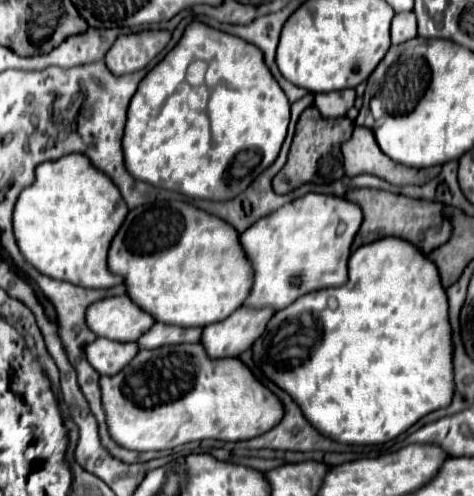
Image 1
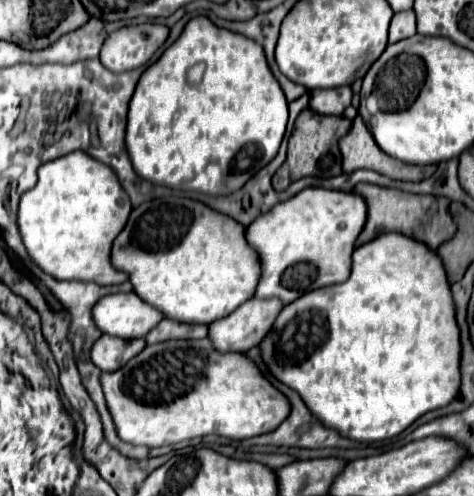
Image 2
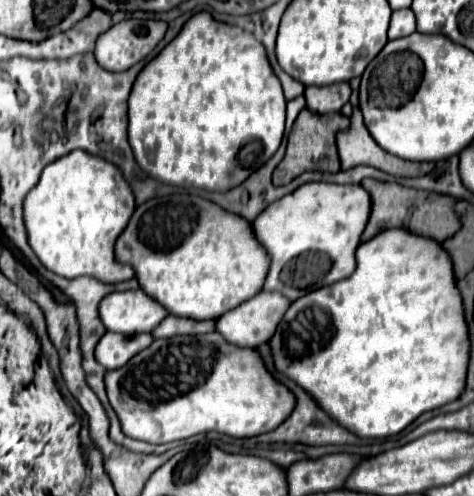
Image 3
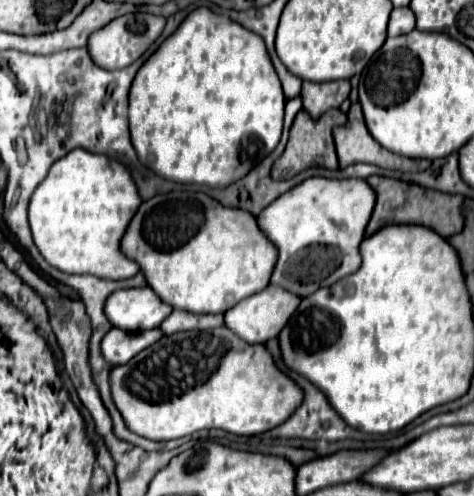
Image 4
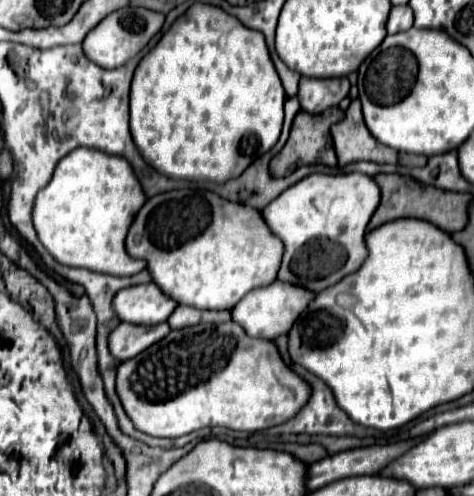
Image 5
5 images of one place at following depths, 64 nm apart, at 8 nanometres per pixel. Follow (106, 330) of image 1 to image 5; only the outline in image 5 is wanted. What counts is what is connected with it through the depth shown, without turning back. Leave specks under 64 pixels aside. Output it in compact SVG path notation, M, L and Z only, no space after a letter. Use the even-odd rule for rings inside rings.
M140 284L120 290L112 300L112 310L120 322L154 326L166 322L178 304L168 300L154 284Z

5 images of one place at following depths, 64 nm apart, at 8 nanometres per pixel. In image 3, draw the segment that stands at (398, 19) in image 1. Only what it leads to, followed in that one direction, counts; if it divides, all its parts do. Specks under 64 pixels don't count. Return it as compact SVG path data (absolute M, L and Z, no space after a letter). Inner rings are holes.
M406 8L406 10L396 10L396 12L392 14L392 20L390 20L388 40L404 38L404 36L410 36L412 32L416 32L414 12L412 12L410 8Z

